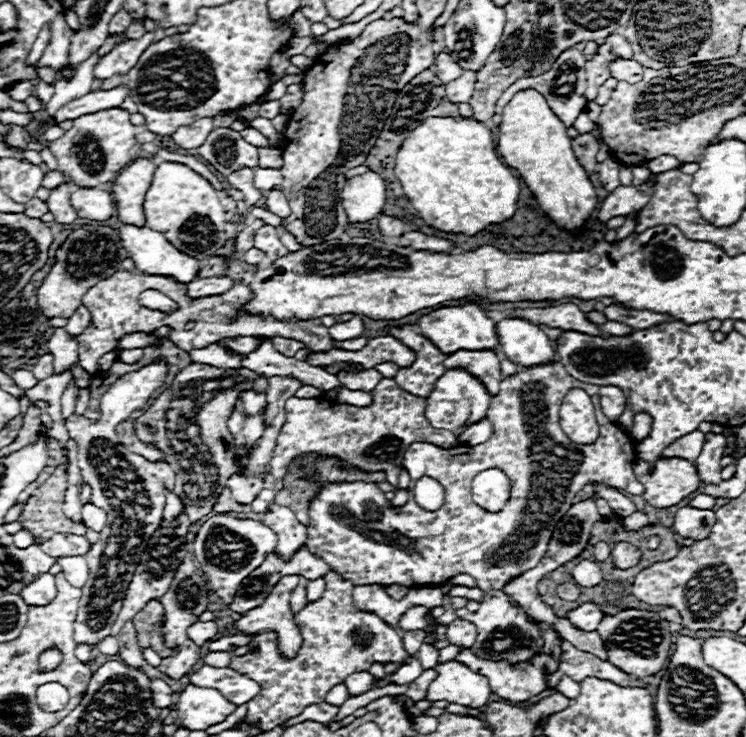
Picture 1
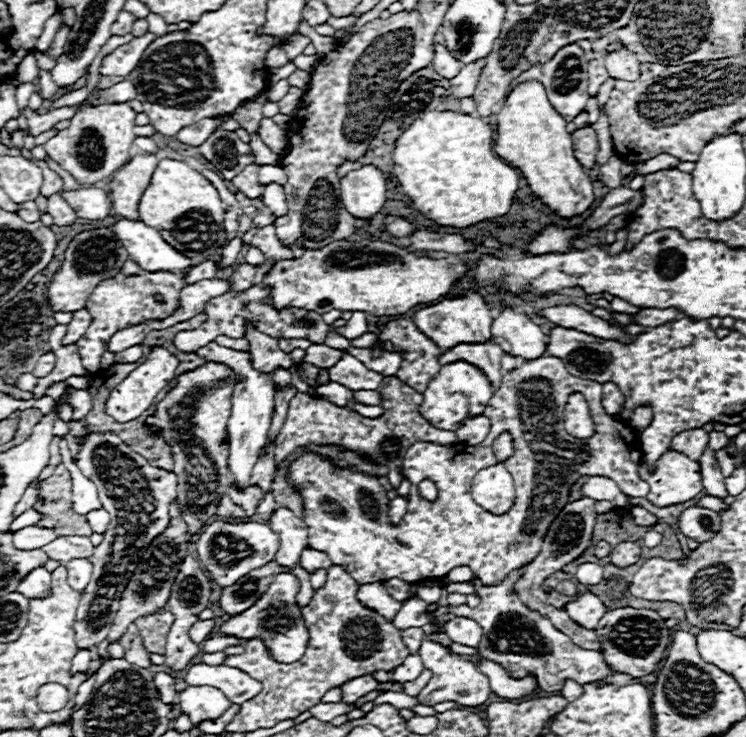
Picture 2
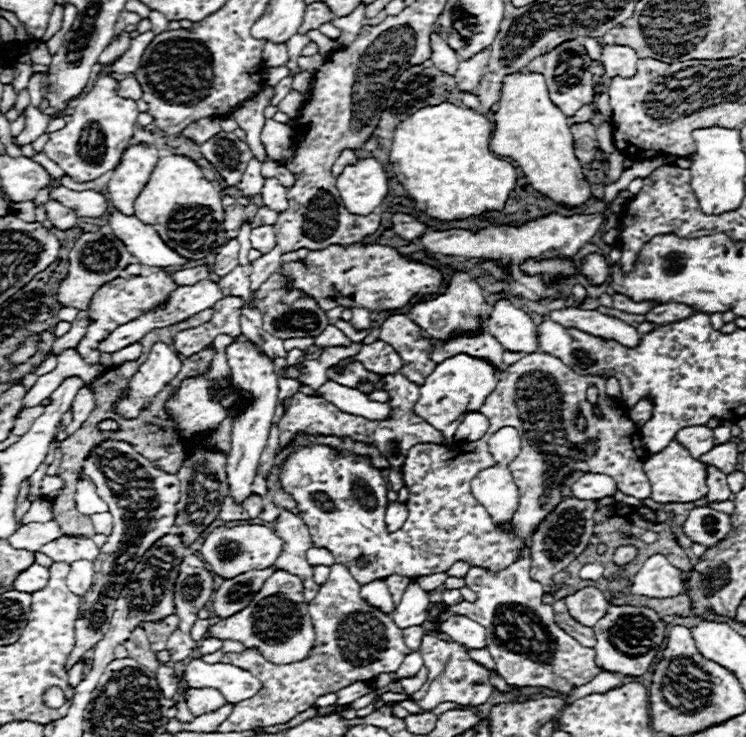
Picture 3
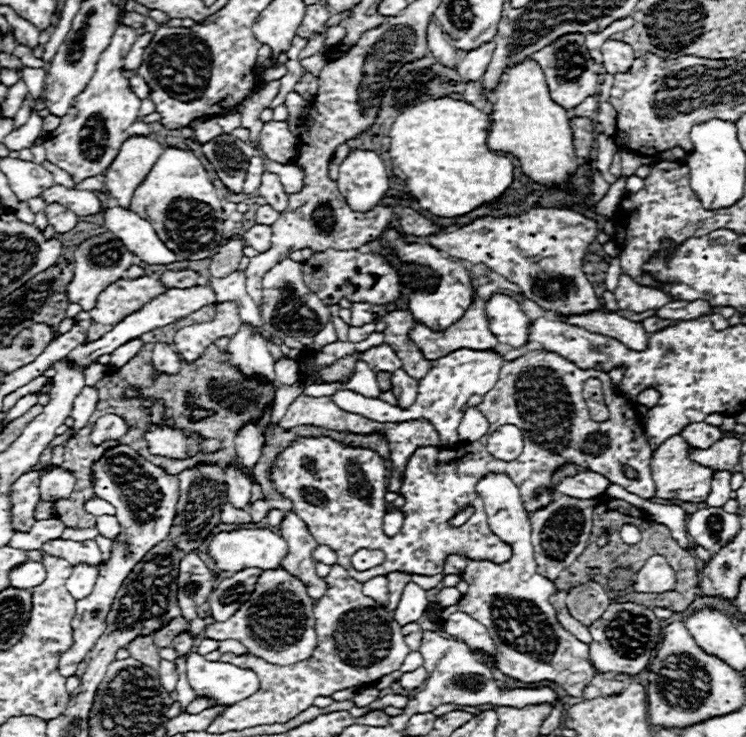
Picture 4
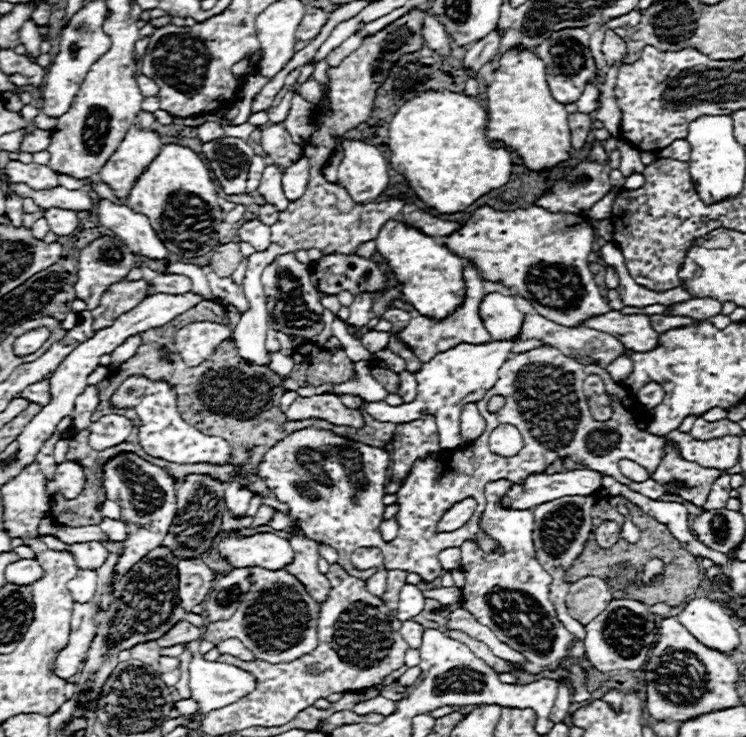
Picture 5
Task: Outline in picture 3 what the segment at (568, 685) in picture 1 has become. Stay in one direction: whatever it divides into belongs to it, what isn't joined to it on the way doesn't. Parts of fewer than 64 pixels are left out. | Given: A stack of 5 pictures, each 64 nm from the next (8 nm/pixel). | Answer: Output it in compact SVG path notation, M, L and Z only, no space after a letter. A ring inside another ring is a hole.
M602 672L598 674L590 684L586 686L580 686L580 688L574 688L570 694L566 694L566 702L574 702L578 700L580 696L584 694L590 694L590 692L606 692L606 688L616 688L620 684L620 680L616 678L616 674L610 674L610 672Z

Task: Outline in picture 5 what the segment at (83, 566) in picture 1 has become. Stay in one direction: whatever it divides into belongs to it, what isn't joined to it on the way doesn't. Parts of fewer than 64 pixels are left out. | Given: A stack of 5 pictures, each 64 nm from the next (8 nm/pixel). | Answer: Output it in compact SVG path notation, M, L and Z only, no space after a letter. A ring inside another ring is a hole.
M78 570L78 574L68 582L74 602L88 602L96 594L96 580L96 570Z

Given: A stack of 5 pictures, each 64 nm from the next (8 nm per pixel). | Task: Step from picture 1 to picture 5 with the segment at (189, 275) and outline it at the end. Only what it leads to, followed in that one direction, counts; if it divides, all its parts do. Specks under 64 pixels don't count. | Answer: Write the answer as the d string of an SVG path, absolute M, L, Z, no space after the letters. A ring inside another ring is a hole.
M108 200L98 202L98 220L102 226L114 232L130 252L152 260L164 260L170 256L162 240L150 226L150 220L124 204L112 204Z

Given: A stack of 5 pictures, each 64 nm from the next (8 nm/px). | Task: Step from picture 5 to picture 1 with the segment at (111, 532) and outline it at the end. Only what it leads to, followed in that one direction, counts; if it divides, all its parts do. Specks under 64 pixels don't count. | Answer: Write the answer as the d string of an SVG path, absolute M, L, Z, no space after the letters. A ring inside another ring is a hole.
M86 504L83 507L83 522L88 528L100 532L102 526L106 524L106 512L93 504Z

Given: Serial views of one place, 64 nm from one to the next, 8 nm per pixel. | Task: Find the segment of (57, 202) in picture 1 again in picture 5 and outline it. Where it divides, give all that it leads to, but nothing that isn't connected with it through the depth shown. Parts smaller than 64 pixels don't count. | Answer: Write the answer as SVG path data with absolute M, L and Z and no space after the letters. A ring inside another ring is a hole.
M46 208L44 218L48 220L50 232L54 232L56 236L68 236L78 226L76 212L70 212L64 208Z

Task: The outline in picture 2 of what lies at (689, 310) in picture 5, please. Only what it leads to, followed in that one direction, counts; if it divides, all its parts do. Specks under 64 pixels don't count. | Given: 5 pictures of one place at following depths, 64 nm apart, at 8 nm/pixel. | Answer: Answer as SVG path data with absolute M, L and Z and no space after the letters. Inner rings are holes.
M646 308L646 310L640 310L634 316L634 324L638 326L644 326L644 328L654 328L658 324L666 324L666 322L672 322L672 320L678 320L682 314L674 308L666 308L666 310L654 310L654 308Z

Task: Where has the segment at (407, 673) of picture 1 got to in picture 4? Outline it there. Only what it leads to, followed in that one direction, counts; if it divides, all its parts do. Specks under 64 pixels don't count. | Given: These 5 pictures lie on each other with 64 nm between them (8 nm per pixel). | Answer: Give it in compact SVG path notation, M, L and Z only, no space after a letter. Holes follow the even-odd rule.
M410 652L410 654L406 656L400 672L406 674L406 672L412 672L412 670L416 670L416 668L420 668L420 666L422 666L422 656L420 656L420 652Z

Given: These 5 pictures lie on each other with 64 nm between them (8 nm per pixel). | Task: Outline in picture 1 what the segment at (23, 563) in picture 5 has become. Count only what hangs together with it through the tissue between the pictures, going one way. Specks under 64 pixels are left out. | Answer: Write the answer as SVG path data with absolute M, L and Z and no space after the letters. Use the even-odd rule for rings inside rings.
M42 574L36 578L30 586L26 586L22 592L22 598L30 606L46 606L56 598L56 584L52 574Z

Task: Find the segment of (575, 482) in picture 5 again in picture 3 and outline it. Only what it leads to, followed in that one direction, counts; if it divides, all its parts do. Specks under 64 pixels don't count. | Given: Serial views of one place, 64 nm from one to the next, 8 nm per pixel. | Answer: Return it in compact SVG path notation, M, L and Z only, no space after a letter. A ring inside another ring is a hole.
M584 474L580 482L572 486L574 496L582 500L600 500L616 494L616 482L604 474Z

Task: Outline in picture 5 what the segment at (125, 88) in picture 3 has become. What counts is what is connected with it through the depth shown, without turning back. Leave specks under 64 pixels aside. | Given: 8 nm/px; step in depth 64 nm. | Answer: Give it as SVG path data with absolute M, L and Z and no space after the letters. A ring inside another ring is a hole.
M138 76L138 78L136 78L136 84L138 84L138 90L140 90L140 94L142 94L144 98L156 96L156 92L158 92L158 86L156 86L150 78L146 78L146 76Z

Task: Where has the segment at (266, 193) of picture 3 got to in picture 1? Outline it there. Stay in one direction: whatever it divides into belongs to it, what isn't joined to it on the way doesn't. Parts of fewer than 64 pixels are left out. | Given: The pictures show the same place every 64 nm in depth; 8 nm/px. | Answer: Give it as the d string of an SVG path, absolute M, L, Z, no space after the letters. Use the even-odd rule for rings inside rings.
M274 188L274 192L266 194L266 204L264 206L266 206L266 210L270 210L272 214L276 214L280 218L288 218L290 212L292 212L288 200L284 198L284 194L278 188Z

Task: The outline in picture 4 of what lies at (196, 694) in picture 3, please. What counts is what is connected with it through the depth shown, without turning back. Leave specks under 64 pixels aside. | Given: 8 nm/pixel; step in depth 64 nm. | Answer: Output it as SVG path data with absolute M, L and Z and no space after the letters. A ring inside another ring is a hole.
M196 696L196 698L188 704L186 712L188 712L188 714L200 714L200 712L202 712L202 710L206 710L206 708L210 708L208 698L206 698L206 696Z

